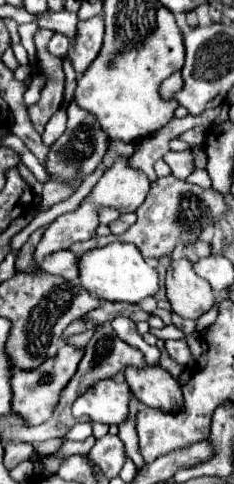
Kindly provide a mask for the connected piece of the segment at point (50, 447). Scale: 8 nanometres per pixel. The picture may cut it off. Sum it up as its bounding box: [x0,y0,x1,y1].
[34,437,65,455]

